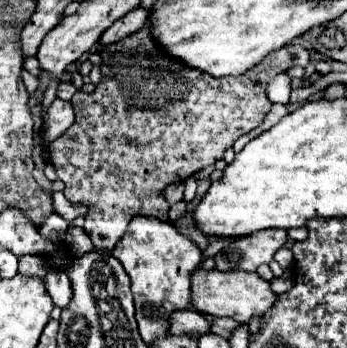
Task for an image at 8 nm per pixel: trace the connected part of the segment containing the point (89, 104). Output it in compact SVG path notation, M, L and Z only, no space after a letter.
M143 26L135 34L129 34L121 42L103 46L101 56L101 82L91 94L77 92L71 102L77 114L77 122L56 140L51 142L49 162L57 170L57 178L65 182L63 194L73 204L91 206L85 216L85 232L91 242L101 250L111 250L117 240L125 234L127 224L135 216L153 216L167 220L169 204L161 192L169 184L179 184L199 172L205 166L213 166L223 158L225 150L233 146L237 138L257 128L271 110L271 100L267 96L267 84L289 66L307 66L309 50L303 46L287 44L277 52L263 58L253 70L243 76L213 78L201 70L193 70L183 62L171 58L161 50L151 34L151 26Z

